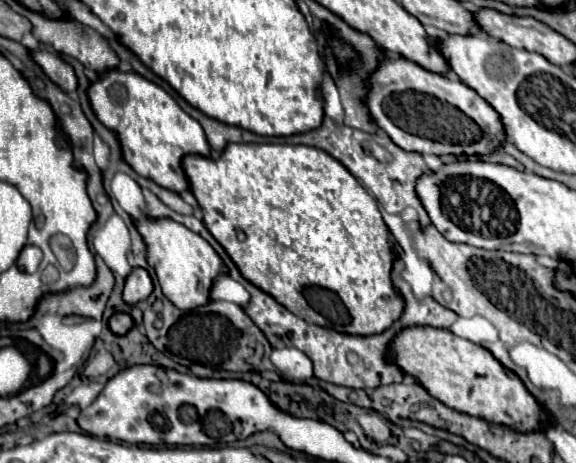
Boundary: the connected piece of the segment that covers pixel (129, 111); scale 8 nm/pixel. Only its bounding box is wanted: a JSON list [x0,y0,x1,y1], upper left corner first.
[88,69,212,193]

